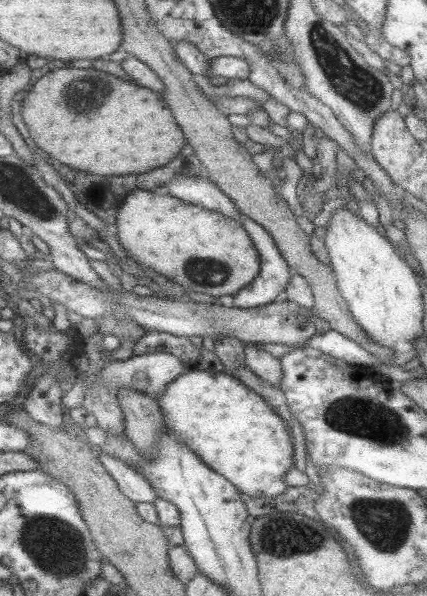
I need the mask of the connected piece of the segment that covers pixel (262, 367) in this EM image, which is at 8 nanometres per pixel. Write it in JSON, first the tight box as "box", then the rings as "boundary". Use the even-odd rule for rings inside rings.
{"box":[247,343,285,388],"boundary":[[[247,343],[247,365],[261,379],[268,381],[274,387],[281,388],[285,377],[283,361],[270,351],[262,349],[260,344]]]}

